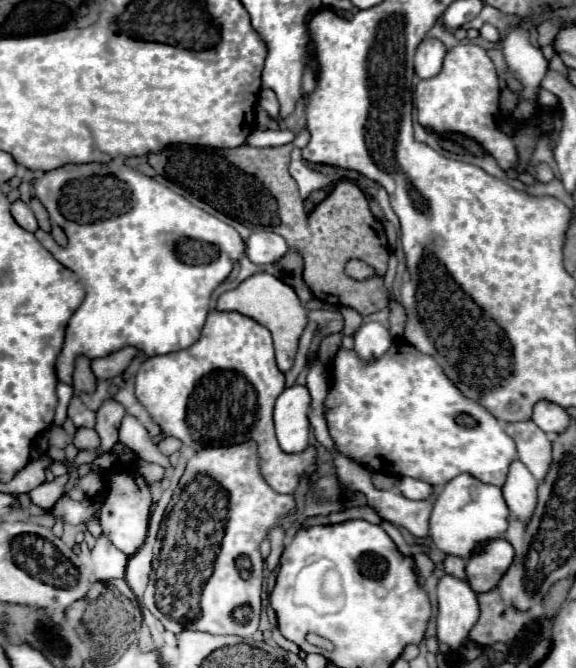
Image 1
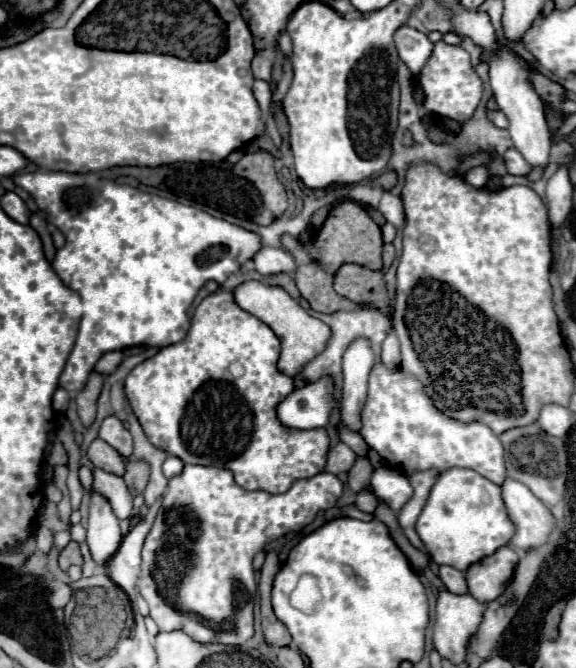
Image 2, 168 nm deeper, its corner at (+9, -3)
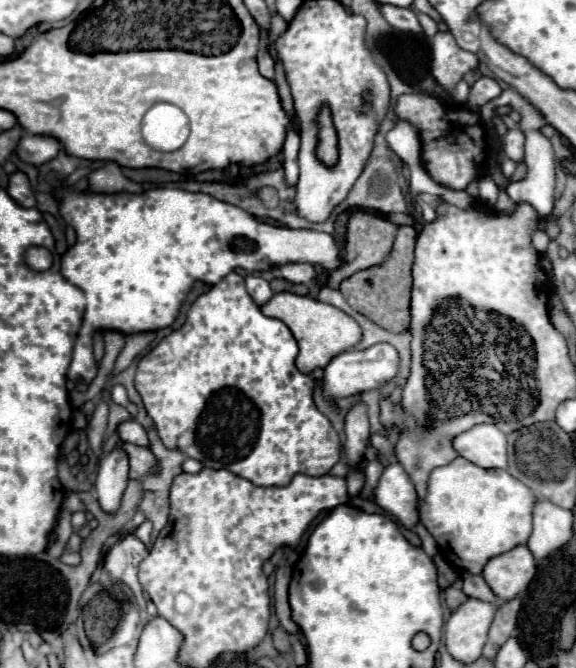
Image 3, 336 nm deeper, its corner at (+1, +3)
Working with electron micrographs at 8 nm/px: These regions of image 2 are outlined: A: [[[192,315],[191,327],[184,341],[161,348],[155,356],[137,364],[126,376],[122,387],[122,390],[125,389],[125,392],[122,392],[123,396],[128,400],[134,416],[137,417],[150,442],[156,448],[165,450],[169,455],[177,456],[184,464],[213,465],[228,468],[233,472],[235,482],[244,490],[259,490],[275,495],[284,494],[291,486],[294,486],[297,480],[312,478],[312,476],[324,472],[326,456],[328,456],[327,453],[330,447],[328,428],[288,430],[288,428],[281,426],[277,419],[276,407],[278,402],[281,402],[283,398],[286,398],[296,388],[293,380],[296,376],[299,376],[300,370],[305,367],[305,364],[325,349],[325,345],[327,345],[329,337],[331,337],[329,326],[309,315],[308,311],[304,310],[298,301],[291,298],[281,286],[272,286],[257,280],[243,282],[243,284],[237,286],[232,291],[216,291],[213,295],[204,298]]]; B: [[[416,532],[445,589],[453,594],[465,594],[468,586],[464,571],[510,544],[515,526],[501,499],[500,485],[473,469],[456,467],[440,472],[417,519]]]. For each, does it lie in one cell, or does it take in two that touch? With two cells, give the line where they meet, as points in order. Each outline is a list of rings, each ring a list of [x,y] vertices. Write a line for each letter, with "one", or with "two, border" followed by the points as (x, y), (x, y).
A: two, border (232, 291), (233, 300), (276, 335), (279, 342), (276, 367), (294, 377)
B: two, border (435, 566), (438, 564), (452, 565), (463, 571)

